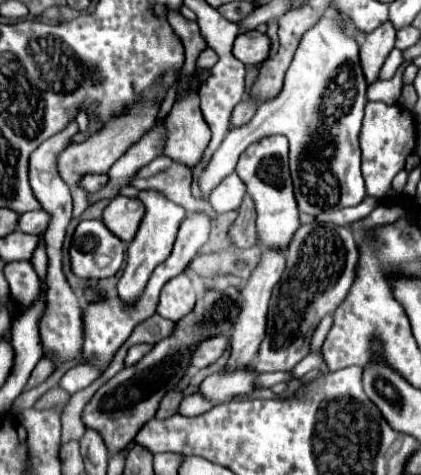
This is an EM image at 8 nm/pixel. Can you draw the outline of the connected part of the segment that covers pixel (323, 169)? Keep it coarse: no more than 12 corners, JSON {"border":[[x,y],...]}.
{"border":[[343,19],[303,35],[281,93],[233,127],[203,195],[251,143],[289,139],[299,211],[361,203],[367,79]]}

